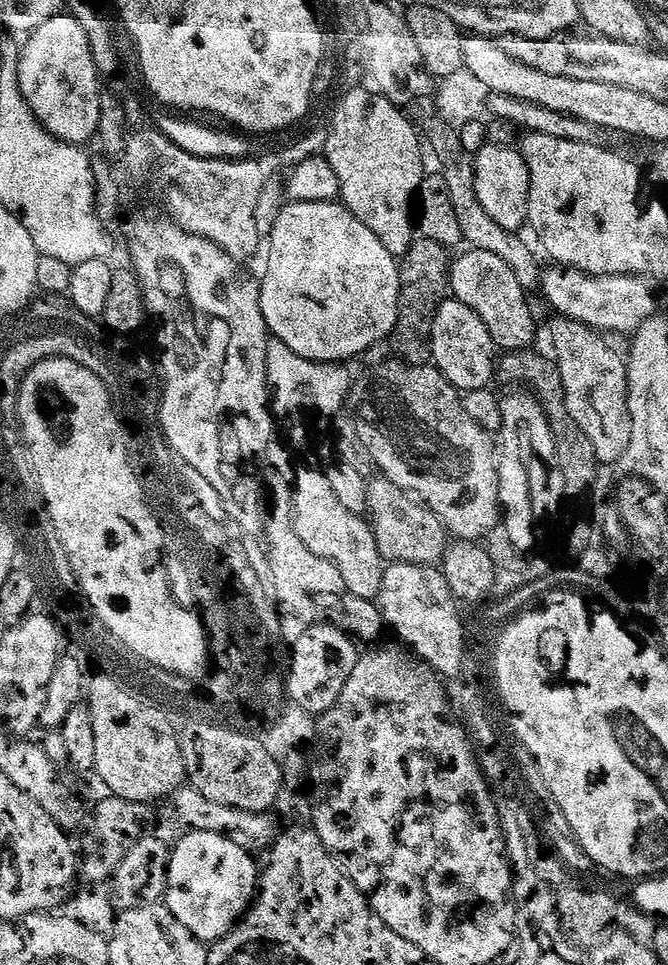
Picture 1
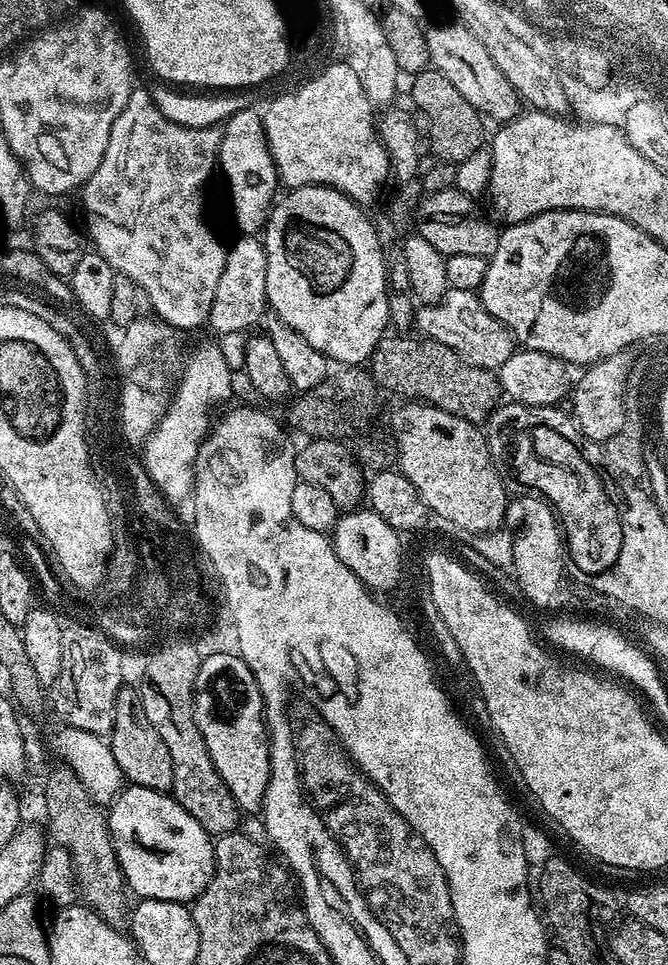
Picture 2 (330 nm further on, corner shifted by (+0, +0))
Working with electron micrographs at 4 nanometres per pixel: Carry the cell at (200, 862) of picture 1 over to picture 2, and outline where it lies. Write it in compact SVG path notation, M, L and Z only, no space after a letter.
M125 787L107 809L106 819L117 862L137 897L192 902L204 893L216 865L213 837L169 793Z

